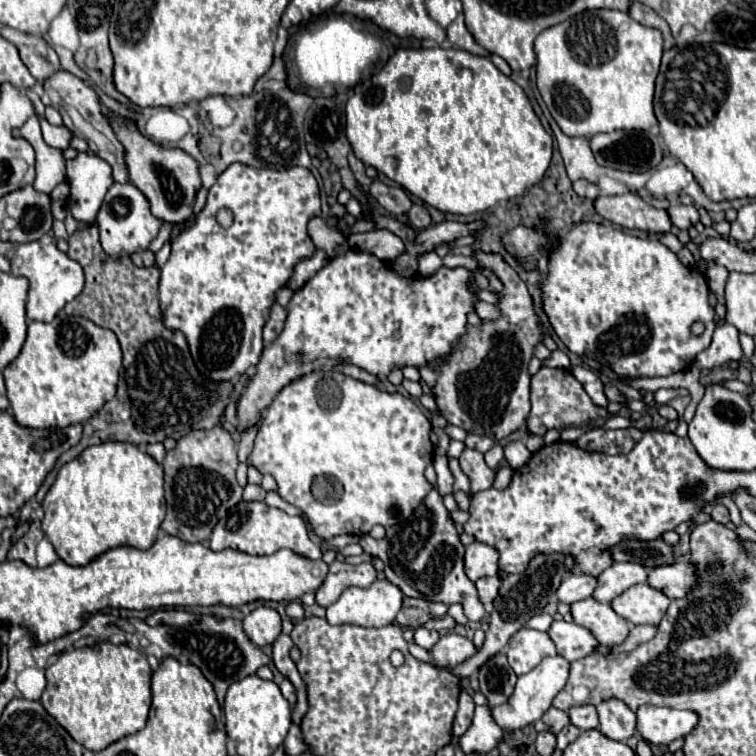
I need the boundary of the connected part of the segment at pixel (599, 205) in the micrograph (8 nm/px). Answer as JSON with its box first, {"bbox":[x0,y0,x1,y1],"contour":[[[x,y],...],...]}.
{"bbox":[594,192,672,234],"contour":[[[632,192],[622,196],[598,196],[594,200],[594,210],[602,218],[622,228],[646,230],[656,234],[666,234],[672,230],[672,222],[666,210],[656,210]]]}

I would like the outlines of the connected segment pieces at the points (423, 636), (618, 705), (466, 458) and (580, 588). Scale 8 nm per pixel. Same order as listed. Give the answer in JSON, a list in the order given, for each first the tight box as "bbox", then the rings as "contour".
[{"bbox":[414,626,438,650],"contour":[[[424,626],[418,628],[416,634],[414,634],[414,642],[420,644],[422,648],[426,648],[426,650],[430,650],[432,644],[436,644],[436,640],[438,640],[438,632],[436,630],[428,630]]]},{"bbox":[596,698,636,742],"contour":[[[610,698],[596,708],[600,718],[600,730],[608,738],[626,742],[636,732],[636,714],[622,700]]]},{"bbox":[458,448,494,492],"contour":[[[466,448],[458,460],[460,460],[462,472],[472,482],[472,488],[470,488],[472,492],[480,492],[480,490],[492,486],[492,482],[494,482],[494,470],[486,466],[482,452]]]},{"bbox":[556,576,596,604],"contour":[[[568,576],[556,590],[556,596],[564,604],[574,604],[578,600],[590,598],[592,588],[596,588],[596,578],[592,576]]]}]

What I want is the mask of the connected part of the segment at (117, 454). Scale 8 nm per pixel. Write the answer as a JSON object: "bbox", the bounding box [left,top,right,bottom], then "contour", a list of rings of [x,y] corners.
{"bbox":[42,442,166,566],"contour":[[[102,442],[98,446],[84,448],[72,462],[58,470],[58,476],[44,496],[42,508],[42,532],[52,542],[60,560],[70,566],[84,566],[96,556],[110,548],[134,546],[138,550],[148,550],[160,530],[166,516],[166,500],[162,466],[138,446],[128,442]]]}

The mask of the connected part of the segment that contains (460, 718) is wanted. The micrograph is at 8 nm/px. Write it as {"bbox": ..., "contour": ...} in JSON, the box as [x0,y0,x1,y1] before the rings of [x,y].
{"bbox":[454,692,474,736],"contour":[[[462,692],[460,694],[460,702],[458,702],[458,712],[456,712],[456,718],[454,718],[454,736],[462,736],[468,726],[472,724],[472,716],[474,716],[474,700],[468,692]]]}

